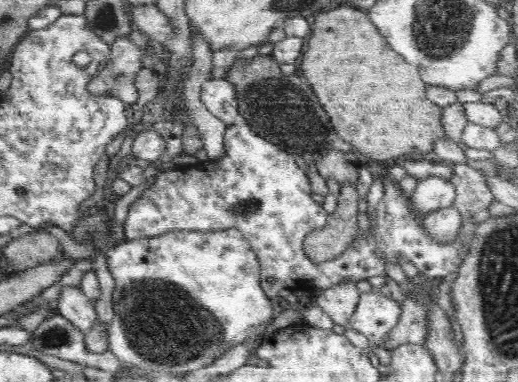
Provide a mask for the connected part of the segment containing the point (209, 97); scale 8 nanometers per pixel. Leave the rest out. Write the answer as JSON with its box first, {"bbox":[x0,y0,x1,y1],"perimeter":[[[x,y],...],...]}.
{"bbox":[200,79,240,126],"perimeter":[[[225,79],[205,81],[202,86],[200,101],[211,114],[228,126],[233,125],[235,119],[240,115],[235,85],[228,83]]]}

